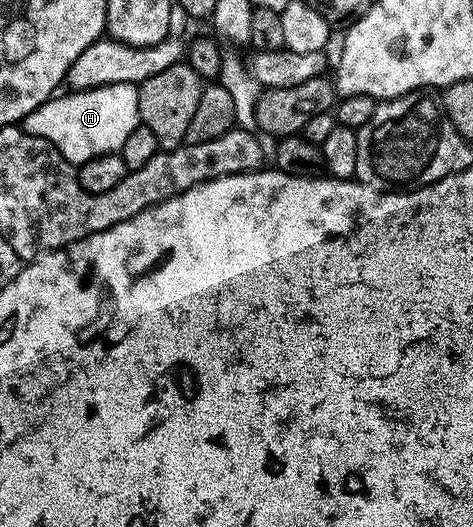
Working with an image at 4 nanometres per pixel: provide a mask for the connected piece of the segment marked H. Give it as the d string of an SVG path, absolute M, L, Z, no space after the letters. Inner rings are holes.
M111 84L65 93L65 96L53 95L52 99L38 106L38 110L24 119L22 127L32 136L53 144L62 158L73 166L85 164L90 158L107 152L119 152L130 132L140 124L140 90L135 84Z

